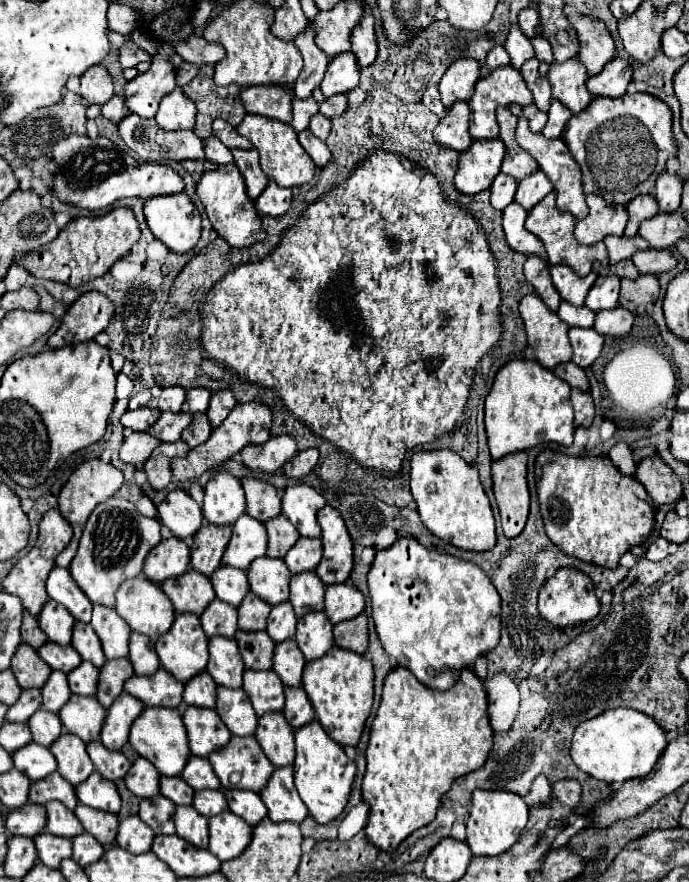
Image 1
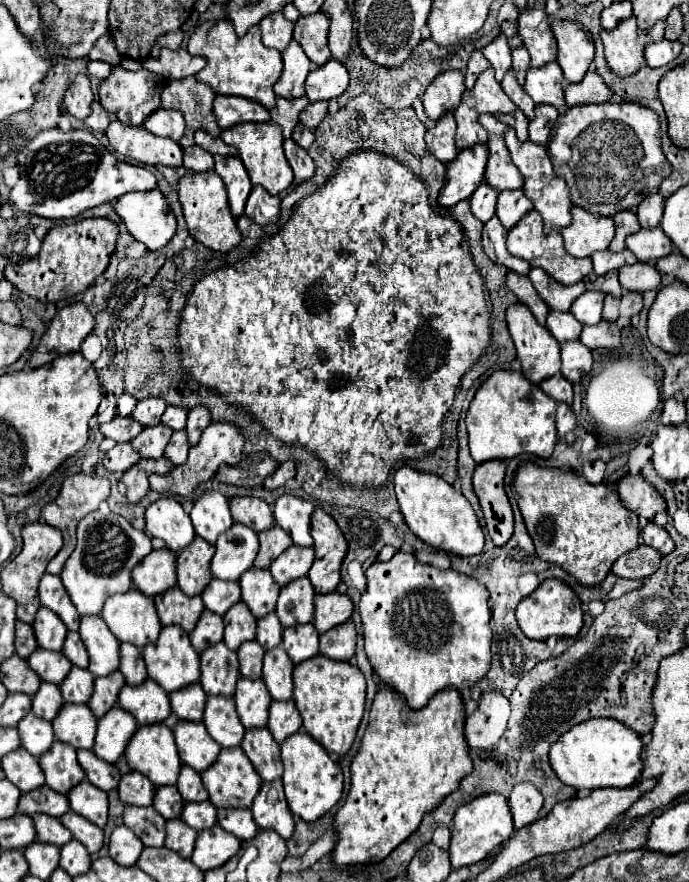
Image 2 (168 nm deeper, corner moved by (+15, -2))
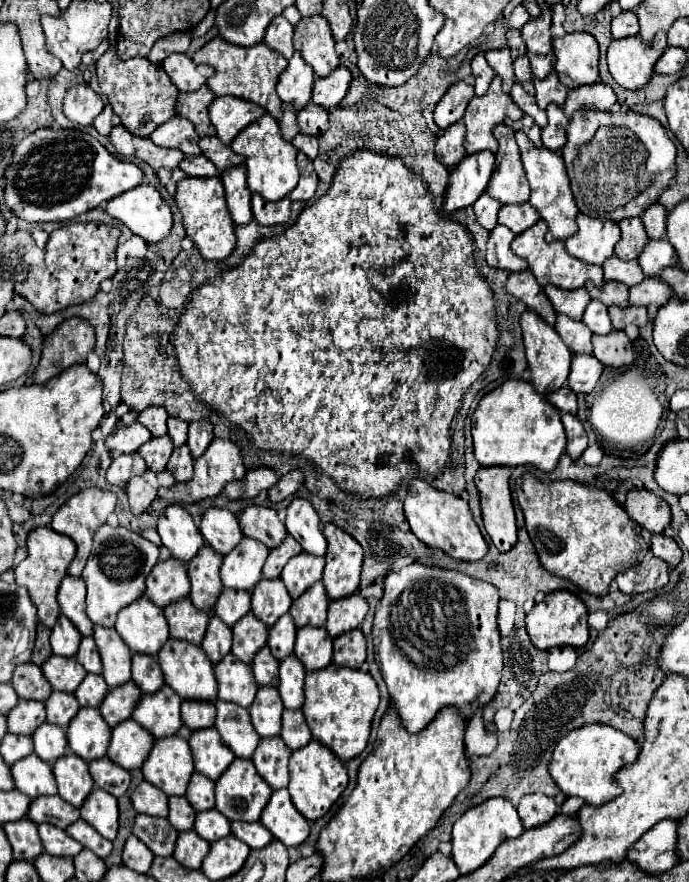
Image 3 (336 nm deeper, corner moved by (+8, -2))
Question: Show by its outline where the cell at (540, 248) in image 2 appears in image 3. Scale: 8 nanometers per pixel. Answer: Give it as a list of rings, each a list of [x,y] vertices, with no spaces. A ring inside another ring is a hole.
[[[541,219],[539,223],[535,223],[533,227],[529,227],[527,231],[523,231],[521,235],[515,237],[515,241],[511,243],[511,249],[517,257],[525,259],[527,265],[529,265],[529,271],[535,275],[535,279],[539,281],[541,287],[545,285],[555,285],[559,289],[567,289],[567,291],[573,291],[573,289],[579,289],[583,287],[587,281],[593,281],[597,287],[601,287],[605,281],[603,281],[603,269],[597,267],[597,265],[589,265],[589,263],[583,263],[575,257],[571,257],[567,251],[565,251],[565,245],[563,241],[551,241],[547,243],[545,241],[545,233],[547,233],[547,223]]]

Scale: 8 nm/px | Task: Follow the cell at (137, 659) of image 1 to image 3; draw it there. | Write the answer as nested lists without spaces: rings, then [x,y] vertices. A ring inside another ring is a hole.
[[[143,653],[133,655],[133,681],[139,685],[143,693],[155,693],[163,687],[163,673],[159,669],[159,663],[155,657],[147,657]]]

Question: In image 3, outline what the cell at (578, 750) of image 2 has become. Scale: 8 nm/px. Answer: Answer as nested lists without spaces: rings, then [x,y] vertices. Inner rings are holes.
[[[597,723],[585,725],[561,737],[561,741],[553,751],[549,773],[557,783],[557,787],[567,797],[581,797],[589,805],[603,805],[621,793],[621,787],[617,785],[613,775],[623,765],[633,763],[637,755],[639,755],[639,747],[635,739],[631,739],[623,731],[617,731],[615,727],[607,727],[607,725],[597,725]]]

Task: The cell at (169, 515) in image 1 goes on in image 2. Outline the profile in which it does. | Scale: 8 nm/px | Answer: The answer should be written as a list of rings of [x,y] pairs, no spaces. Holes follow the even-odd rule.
[[[160,497],[146,509],[146,531],[166,541],[170,551],[182,551],[194,539],[194,527],[174,497]]]

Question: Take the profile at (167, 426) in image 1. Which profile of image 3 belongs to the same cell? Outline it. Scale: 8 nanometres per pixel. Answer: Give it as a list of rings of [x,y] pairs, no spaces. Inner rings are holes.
[[[165,435],[165,437],[157,437],[157,439],[153,437],[145,445],[141,445],[137,453],[145,459],[145,463],[151,471],[159,473],[159,471],[165,471],[165,465],[171,457],[171,451],[173,451],[173,441]]]

